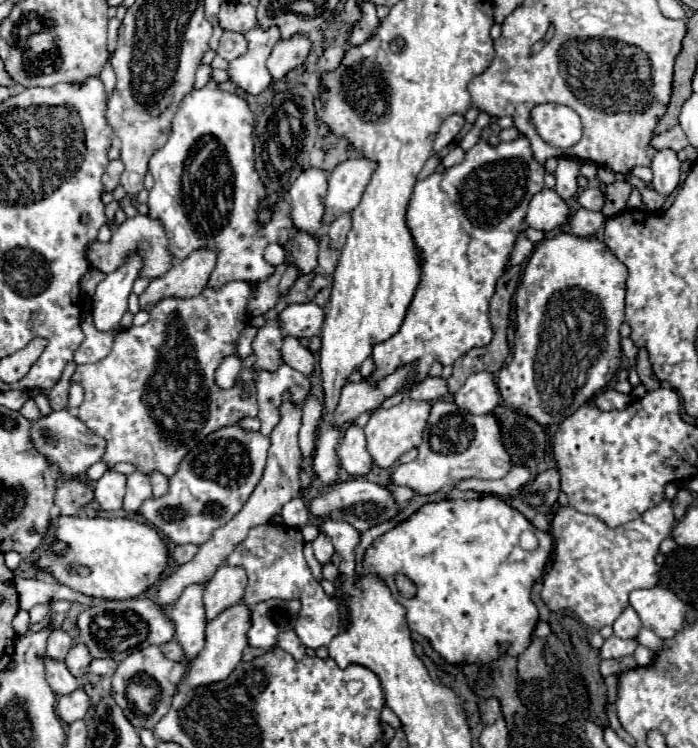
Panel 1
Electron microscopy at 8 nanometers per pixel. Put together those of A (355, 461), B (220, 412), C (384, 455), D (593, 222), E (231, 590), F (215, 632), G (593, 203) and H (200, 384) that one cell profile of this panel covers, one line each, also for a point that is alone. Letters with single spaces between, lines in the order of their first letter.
A
B H
C
D
E
F
G

